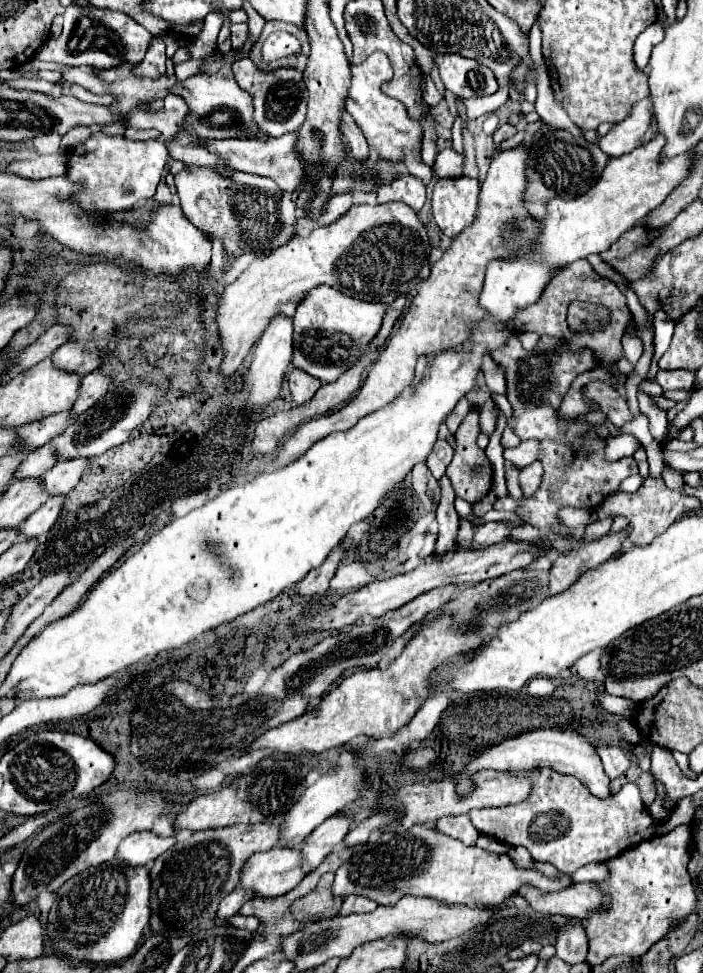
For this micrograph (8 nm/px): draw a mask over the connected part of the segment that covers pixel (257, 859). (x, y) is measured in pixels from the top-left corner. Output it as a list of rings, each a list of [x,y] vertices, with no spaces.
[[[274,846],[266,852],[258,852],[258,854],[250,856],[250,860],[242,868],[240,886],[250,888],[256,896],[262,896],[262,898],[276,898],[276,896],[290,892],[294,886],[298,886],[304,876],[306,876],[306,872],[302,868],[302,854],[296,848]]]

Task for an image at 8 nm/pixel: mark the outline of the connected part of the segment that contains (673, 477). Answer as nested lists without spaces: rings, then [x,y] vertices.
[[[664,466],[664,470],[662,470],[662,480],[666,482],[666,486],[668,488],[672,488],[672,490],[676,490],[676,492],[682,492],[682,484],[684,484],[684,480],[682,480],[682,476],[680,476],[680,472],[676,472],[676,470],[672,470],[670,466]]]

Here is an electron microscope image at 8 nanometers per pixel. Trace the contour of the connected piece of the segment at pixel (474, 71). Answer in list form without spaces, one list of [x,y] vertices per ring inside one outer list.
[[[442,54],[436,56],[436,66],[440,70],[446,90],[460,98],[490,96],[498,90],[494,74],[478,60],[464,58],[458,54]]]

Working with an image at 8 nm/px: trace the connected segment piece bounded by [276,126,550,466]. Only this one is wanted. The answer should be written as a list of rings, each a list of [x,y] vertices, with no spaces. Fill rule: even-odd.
[[[542,126],[542,130],[536,134],[526,134],[526,140],[520,148],[504,150],[492,158],[490,170],[482,182],[482,202],[478,218],[458,238],[454,238],[452,246],[442,254],[442,258],[432,264],[430,276],[420,284],[420,290],[408,306],[408,312],[404,314],[398,332],[388,338],[384,350],[370,368],[364,386],[338,412],[314,418],[302,424],[296,432],[292,432],[278,450],[278,466],[290,464],[298,456],[302,456],[314,442],[326,438],[328,434],[350,430],[362,416],[394,400],[402,390],[412,384],[414,366],[420,354],[436,354],[454,348],[468,338],[468,324],[484,316],[484,312],[478,310],[478,294],[482,290],[486,264],[494,258],[510,256],[510,250],[518,246],[518,240],[530,240],[538,234],[538,222],[526,212],[526,208],[522,206],[522,198],[526,190],[524,164],[528,158],[528,146],[536,142],[544,130],[550,130],[550,126]]]

